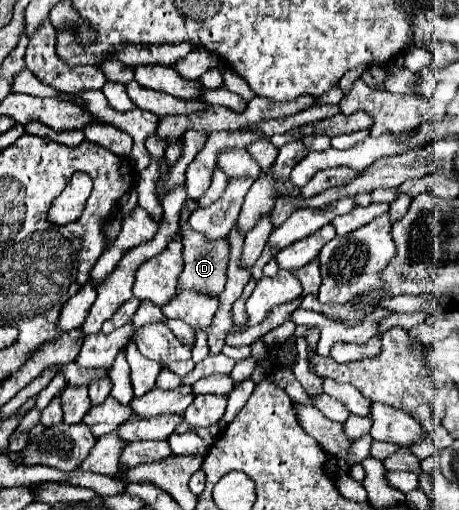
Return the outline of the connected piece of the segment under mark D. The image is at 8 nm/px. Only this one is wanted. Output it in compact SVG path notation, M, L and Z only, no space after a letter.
M189 210L181 214L181 230L183 230L183 276L179 276L179 292L185 290L195 290L207 296L219 296L225 286L225 272L229 264L229 254L231 246L227 238L221 240L209 240L203 234L197 234L189 228Z

